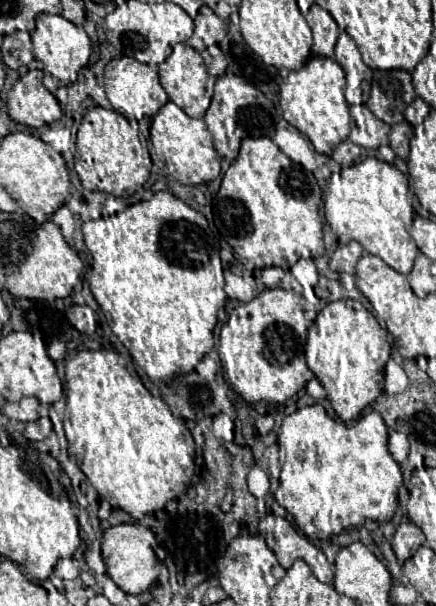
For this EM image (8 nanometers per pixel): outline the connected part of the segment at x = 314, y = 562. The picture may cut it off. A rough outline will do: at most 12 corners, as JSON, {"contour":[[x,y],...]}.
{"contour":[[268,513],[259,528],[283,568],[297,558],[333,584],[323,550],[285,518]]}

